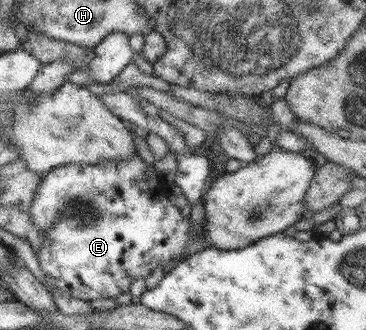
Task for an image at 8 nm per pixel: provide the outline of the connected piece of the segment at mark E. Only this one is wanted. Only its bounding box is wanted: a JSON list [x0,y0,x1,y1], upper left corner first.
[28,154,207,301]

